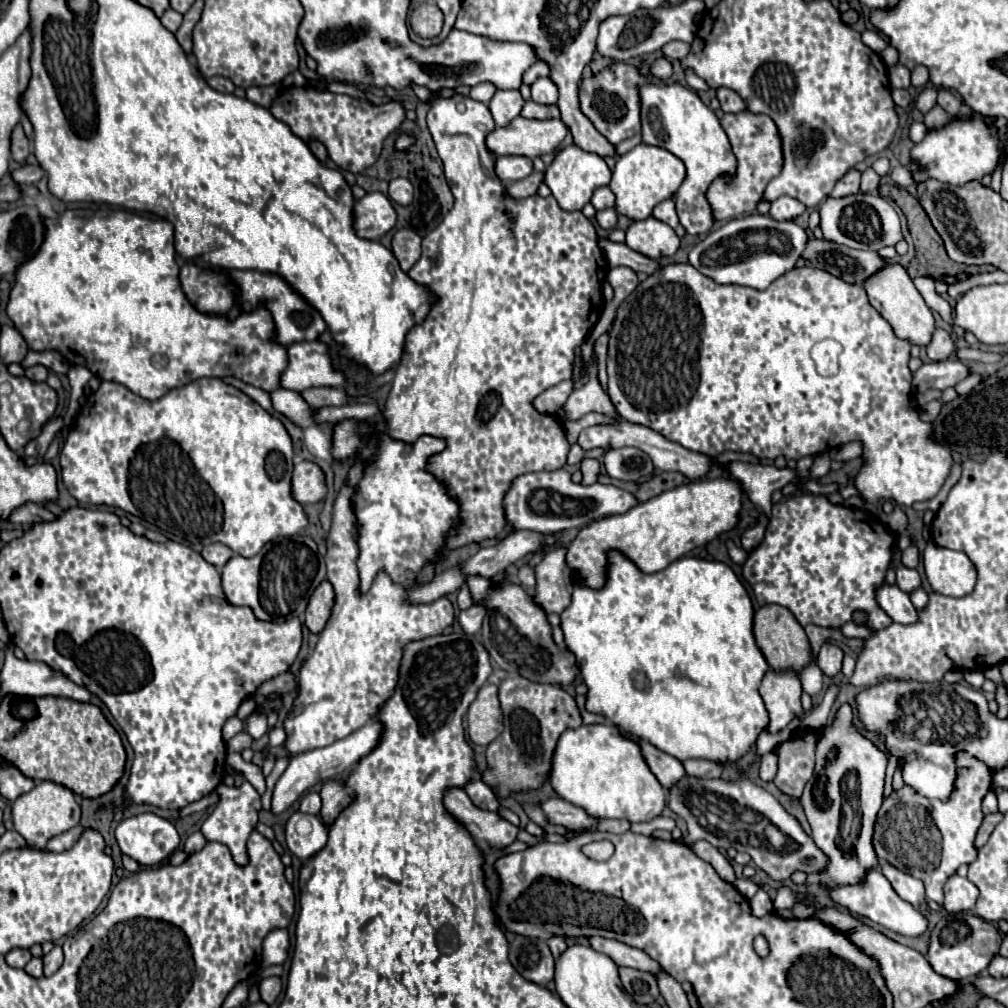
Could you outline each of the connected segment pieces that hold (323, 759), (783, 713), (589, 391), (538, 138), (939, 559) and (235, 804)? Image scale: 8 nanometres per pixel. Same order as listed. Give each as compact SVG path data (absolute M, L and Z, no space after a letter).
M374 719L370 721L368 725L364 725L362 729L350 733L348 737L340 739L340 741L334 741L332 745L326 745L326 747L320 747L320 749L312 749L312 751L306 751L306 753L300 753L296 757L292 757L288 769L282 773L282 777L278 779L276 787L274 787L274 797L272 797L272 811L274 813L282 813L284 809L288 809L306 789L312 789L314 785L318 785L320 781L328 781L328 779L334 779L336 775L352 769L354 765L358 765L358 761L366 755L370 755L378 743L380 743L380 737L382 737L382 731L384 731L384 725Z
M768 671L762 679L760 685L760 695L766 703L770 723L768 729L770 733L782 731L796 715L802 715L802 703L800 703L800 693L802 685L800 679L794 671Z
M592 353L588 359L588 383L570 393L568 401L562 405L562 411L564 411L564 417L568 421L578 421L590 411L598 411L598 413L604 413L610 417L618 417L608 393L602 389L602 385L598 381L596 353Z
M516 117L508 129L496 127L486 145L496 155L524 155L524 157L540 157L546 153L554 153L568 133L568 125L562 119L524 119Z
M928 543L922 559L926 579L936 593L950 597L972 593L976 585L976 569L966 553Z
M242 783L240 787L218 787L220 793L220 801L214 809L214 813L202 823L202 835L206 837L206 841L218 841L222 845L226 845L232 853L232 859L236 865L244 867L248 863L248 851L246 851L246 841L250 837L250 833L256 829L258 823L258 811L260 811L260 795L256 793L256 789L250 783Z

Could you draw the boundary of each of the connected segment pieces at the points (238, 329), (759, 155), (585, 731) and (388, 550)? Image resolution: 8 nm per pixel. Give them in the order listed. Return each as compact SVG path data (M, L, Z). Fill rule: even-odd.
M110 209L110 211L66 211L56 221L46 219L48 225L48 237L44 237L44 245L40 247L40 253L32 257L32 261L24 263L16 273L16 285L10 293L8 301L8 317L14 321L16 329L26 339L28 347L32 351L58 351L66 357L70 365L82 365L88 367L96 377L104 381L122 383L132 393L144 397L144 399L160 399L164 393L168 393L174 387L186 385L188 381L200 379L200 377L224 377L232 375L238 377L254 387L260 387L264 391L274 391L280 385L280 373L284 371L286 357L282 345L272 345L268 341L268 333L272 333L272 325L268 325L268 313L240 313L236 321L228 321L226 317L204 317L204 313L196 313L188 301L184 301L184 293L180 293L180 279L178 279L178 263L174 253L174 229L170 221L156 219L156 217L142 217L132 211L124 209Z
M742 111L738 115L726 113L720 119L720 125L724 127L730 139L738 165L734 175L722 175L710 183L706 191L706 199L716 221L730 221L756 211L756 205L768 181L782 171L784 157L782 157L782 139L780 139L778 127L768 115L754 115L750 111Z
M582 725L560 735L548 773L552 789L594 819L652 821L664 811L664 789L648 769L640 747L622 737L616 725Z
M384 433L378 437L380 449L376 461L368 465L352 497L352 505L358 507L356 519L360 525L358 569L362 591L372 585L378 571L386 571L394 581L412 587L412 581L424 563L440 559L446 531L458 523L460 513L456 501L444 493L444 487L430 473L424 473L424 461L428 461L432 453L440 453L444 441L420 437L416 445L404 445L400 441L388 441Z

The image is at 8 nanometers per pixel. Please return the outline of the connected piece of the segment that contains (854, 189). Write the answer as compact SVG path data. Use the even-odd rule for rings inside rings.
M850 169L832 189L830 197L848 197L848 195L854 195L860 191L860 173Z

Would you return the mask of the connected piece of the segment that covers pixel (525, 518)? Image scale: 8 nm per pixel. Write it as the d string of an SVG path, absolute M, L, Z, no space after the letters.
M566 469L556 471L538 471L524 473L512 479L510 489L504 495L504 515L506 523L514 529L532 529L538 533L558 533L564 529L586 527L592 521L608 515L626 513L636 505L636 497L616 485L602 483L574 483L572 475Z

